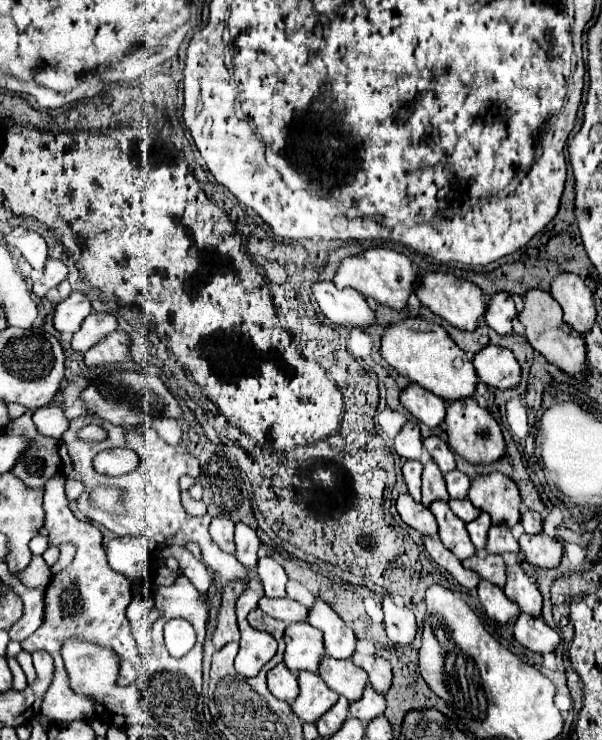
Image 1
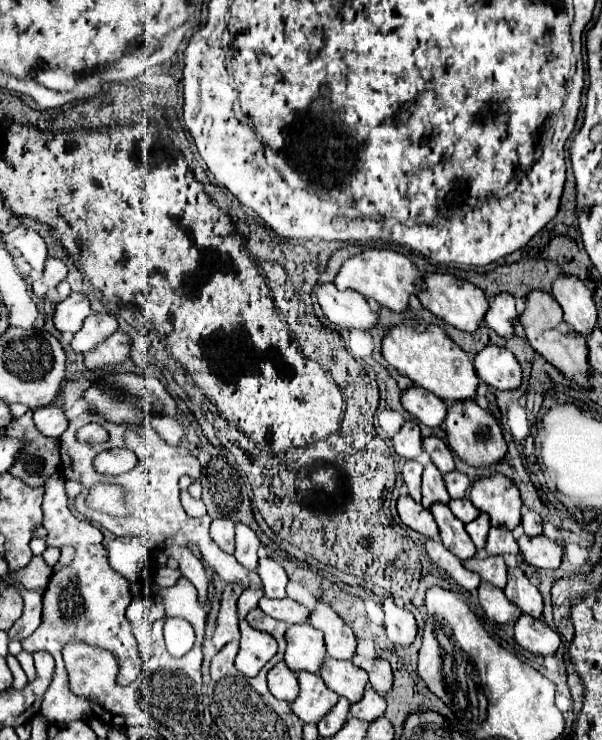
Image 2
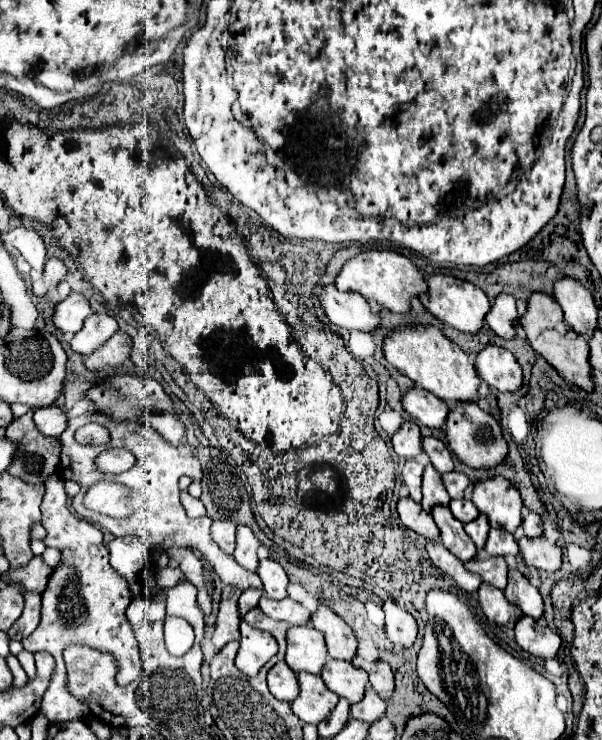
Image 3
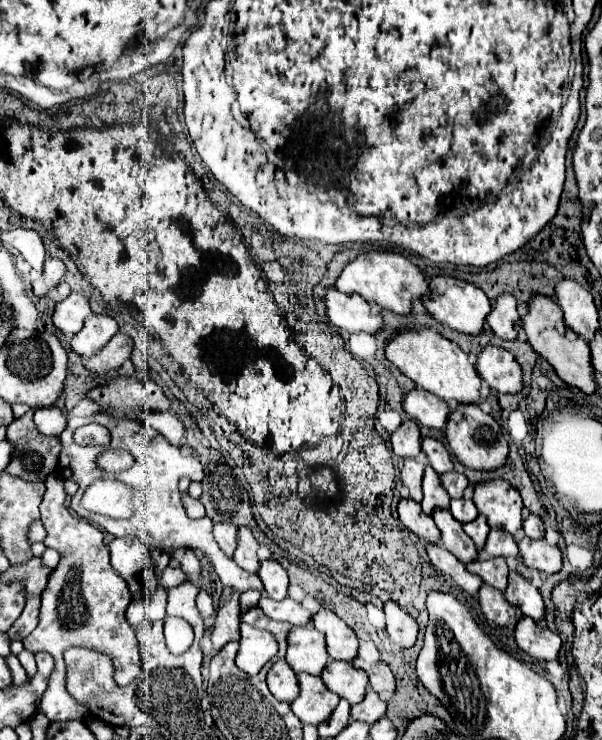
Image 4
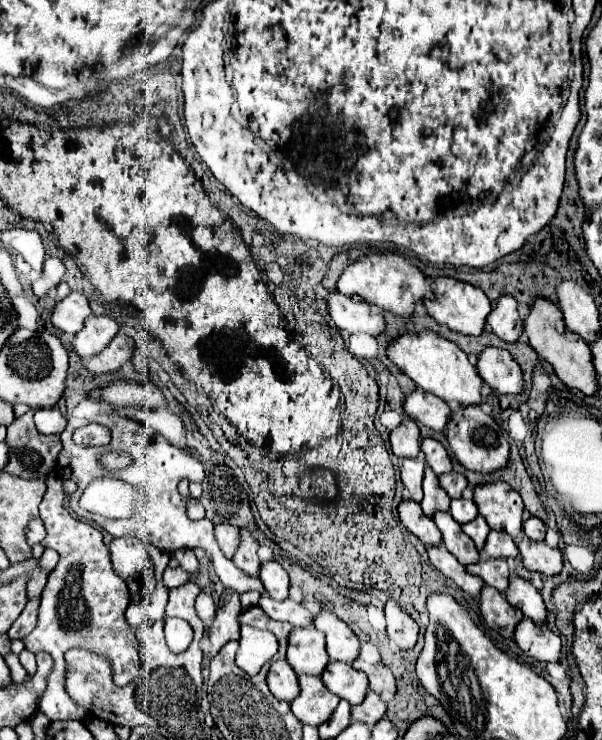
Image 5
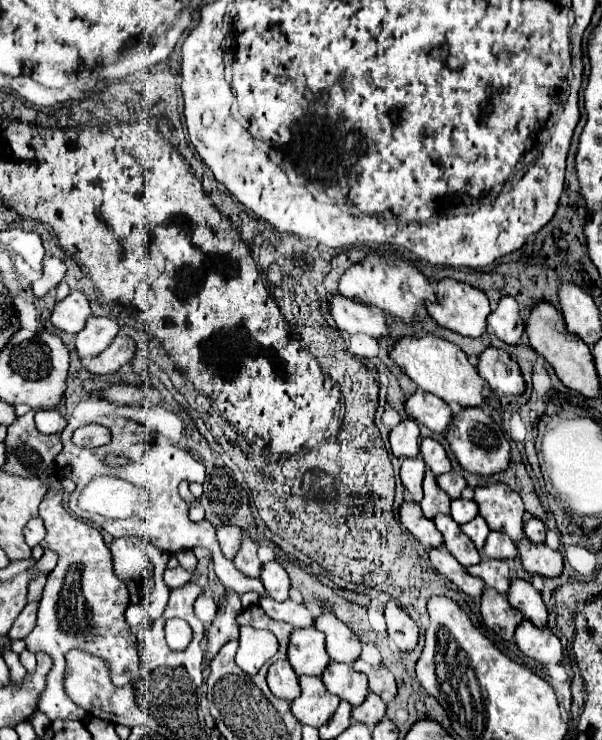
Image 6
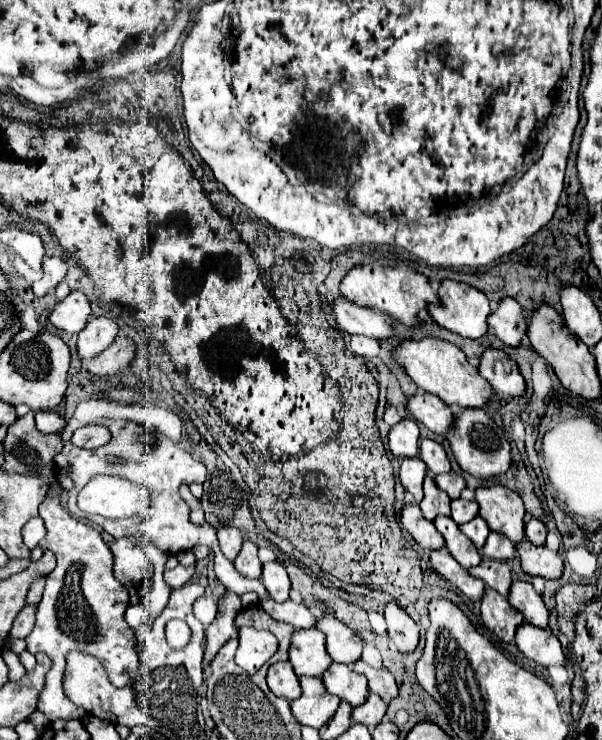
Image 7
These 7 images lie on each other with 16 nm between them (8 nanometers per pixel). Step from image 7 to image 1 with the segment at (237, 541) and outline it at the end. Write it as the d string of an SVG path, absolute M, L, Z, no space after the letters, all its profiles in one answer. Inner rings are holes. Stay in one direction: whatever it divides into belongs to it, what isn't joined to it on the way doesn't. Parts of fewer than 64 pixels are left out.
M214 518L210 524L210 536L228 554L234 554L234 522L228 518Z

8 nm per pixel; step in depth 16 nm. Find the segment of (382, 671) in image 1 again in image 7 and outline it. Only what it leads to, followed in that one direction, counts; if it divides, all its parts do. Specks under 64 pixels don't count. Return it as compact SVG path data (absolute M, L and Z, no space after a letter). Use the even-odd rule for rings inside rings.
M358 660L354 664L354 670L358 674L364 674L368 678L368 688L370 692L378 694L384 702L390 702L398 696L398 686L396 686L396 680L394 676L388 672L388 670L374 670L370 668L368 664L364 664L362 660Z

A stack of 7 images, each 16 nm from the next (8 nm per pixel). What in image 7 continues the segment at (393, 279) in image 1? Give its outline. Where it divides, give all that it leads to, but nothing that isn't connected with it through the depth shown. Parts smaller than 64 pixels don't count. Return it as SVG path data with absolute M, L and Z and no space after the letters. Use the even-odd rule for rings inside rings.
M368 260L364 266L354 266L340 284L342 294L364 308L376 308L390 318L396 318L406 328L416 328L422 324L420 312L428 308L428 304L440 304L438 292L430 286L428 278L414 272L404 262L398 262L396 266L388 264L388 260Z

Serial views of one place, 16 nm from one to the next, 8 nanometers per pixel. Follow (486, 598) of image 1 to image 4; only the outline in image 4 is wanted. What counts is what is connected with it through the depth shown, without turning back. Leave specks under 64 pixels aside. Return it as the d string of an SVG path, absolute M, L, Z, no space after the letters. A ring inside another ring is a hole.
M488 584L480 588L480 610L492 628L514 628L522 618L520 608L512 608L512 604L504 600L504 594Z

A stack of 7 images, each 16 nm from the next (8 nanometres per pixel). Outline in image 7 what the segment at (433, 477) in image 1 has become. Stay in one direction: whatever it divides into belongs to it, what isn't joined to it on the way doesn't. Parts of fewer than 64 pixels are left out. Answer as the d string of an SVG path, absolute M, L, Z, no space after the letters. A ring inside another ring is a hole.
M428 474L424 480L424 500L420 502L420 510L426 520L434 522L436 516L450 516L450 498L436 488L434 478Z

